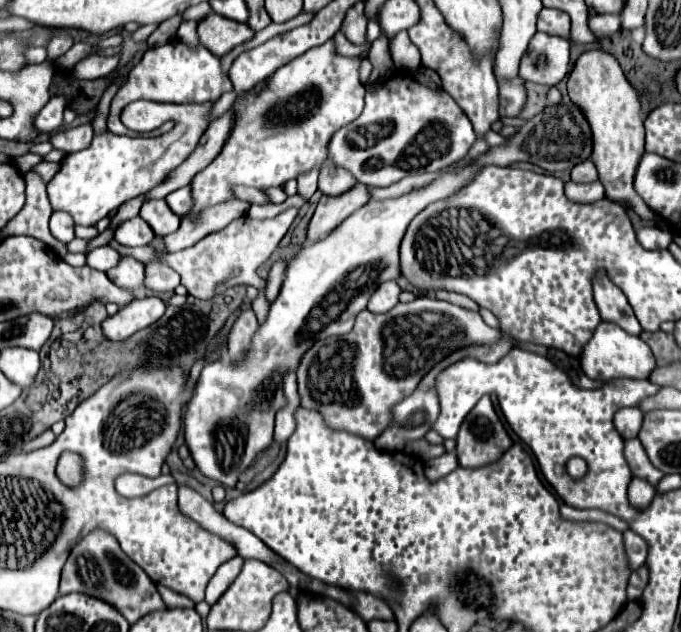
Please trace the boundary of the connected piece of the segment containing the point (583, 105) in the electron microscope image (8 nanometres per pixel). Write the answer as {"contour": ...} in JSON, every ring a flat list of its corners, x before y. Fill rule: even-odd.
{"contour":[[589,50,579,56,569,82,567,82,569,98,579,110,585,114,591,134,593,134,593,162,599,170,599,180,605,186,605,196,619,202,625,200,641,218,653,220,653,210,639,198,633,190,633,174,639,158,643,156,645,146,645,130,641,118,641,106,635,90,627,82,619,62,601,50]]}

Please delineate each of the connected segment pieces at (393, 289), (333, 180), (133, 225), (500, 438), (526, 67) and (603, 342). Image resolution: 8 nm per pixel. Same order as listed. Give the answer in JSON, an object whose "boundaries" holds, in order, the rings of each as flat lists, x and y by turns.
{"boundaries":[[[383,282,371,296,367,310,369,312,389,312,397,302,399,302,399,292,401,288,397,286,397,282]],[[329,162,323,166,321,174,319,174,319,190,325,196,339,196,347,190,351,190,355,186,355,178,351,178,351,174,347,174,347,170,339,170,337,166,331,166]],[[139,216,123,222,113,236,119,244,123,246,147,246,153,242,155,234,153,230,147,226,147,222,143,222]],[[483,396,467,414,457,436,457,460,463,468,481,468,497,462,511,446,511,438,493,410,491,398]],[[537,32,521,58,519,76,525,82,555,86,569,72,569,40]],[[601,322,595,328,591,340,583,346,579,364,585,376,589,376,591,380,611,380,611,378,641,378,643,380,655,368,655,358,651,354,651,348,639,336,633,336,621,330,621,326,613,322]]]}

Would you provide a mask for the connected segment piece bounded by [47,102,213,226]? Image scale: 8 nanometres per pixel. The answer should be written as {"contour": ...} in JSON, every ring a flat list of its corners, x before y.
{"contour":[[211,102,203,106,183,106,183,104,167,104,177,108,173,112,175,128,157,138,137,138,137,136,117,136,113,132,95,134,91,146,73,154,67,154,61,160,59,172,47,184,47,194,55,212,63,210,71,214,75,224,93,226,101,218,105,218,111,210,117,210,123,202,139,196,139,192,147,192,155,186,155,180,163,180,171,168,179,166,191,148,197,146,201,134,207,128,207,114,211,110]]}

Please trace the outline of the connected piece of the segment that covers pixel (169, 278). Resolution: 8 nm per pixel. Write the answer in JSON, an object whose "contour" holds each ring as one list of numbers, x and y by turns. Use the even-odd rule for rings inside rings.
{"contour":[[147,264,145,286,153,292,169,292,179,286,179,274,163,264]]}

